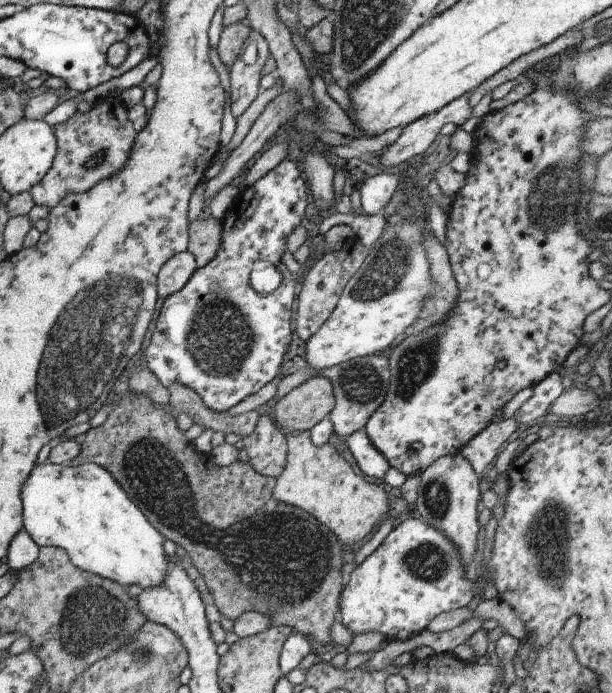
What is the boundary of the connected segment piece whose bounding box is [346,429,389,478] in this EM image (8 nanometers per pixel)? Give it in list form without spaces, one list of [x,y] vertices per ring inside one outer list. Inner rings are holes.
[[[356,429],[346,437],[347,446],[356,460],[360,470],[372,476],[372,478],[383,478],[388,470],[388,461],[378,452],[371,443],[364,429]]]

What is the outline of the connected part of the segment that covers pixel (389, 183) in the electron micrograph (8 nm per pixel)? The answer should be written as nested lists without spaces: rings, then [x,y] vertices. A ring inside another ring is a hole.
[[[401,167],[393,171],[384,170],[379,175],[368,177],[359,185],[361,206],[366,214],[383,213],[394,192],[400,188],[402,180],[399,176],[402,171]]]

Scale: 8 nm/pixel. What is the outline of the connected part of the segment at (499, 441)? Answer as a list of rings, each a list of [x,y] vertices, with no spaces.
[[[513,416],[508,420],[494,421],[474,436],[460,453],[470,461],[478,476],[484,476],[504,442],[510,441],[517,435],[519,431],[517,427],[518,423]]]

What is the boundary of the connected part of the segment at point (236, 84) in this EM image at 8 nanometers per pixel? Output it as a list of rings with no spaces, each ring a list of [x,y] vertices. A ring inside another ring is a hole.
[[[252,30],[229,72],[230,110],[234,118],[240,118],[261,92],[261,70],[268,56],[270,52],[266,39],[257,30]]]

